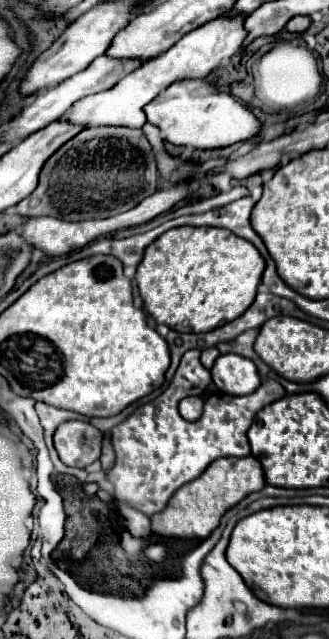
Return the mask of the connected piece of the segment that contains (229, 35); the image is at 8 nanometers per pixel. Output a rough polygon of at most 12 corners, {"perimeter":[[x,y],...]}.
{"perimeter":[[244,17],[212,19],[62,115],[142,127],[144,107],[242,47]]}

